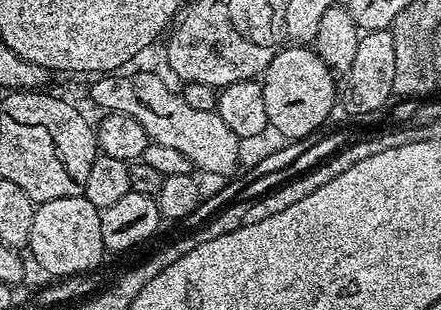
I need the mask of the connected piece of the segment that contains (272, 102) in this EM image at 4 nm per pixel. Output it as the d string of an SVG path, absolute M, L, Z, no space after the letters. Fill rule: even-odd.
M295 43L288 47L280 48L276 53L273 63L261 74L261 84L265 95L265 115L267 124L272 130L283 136L283 139L299 138L309 135L315 128L324 124L326 117L330 115L331 108L337 105L337 80L336 74L319 57L314 48L304 47Z

